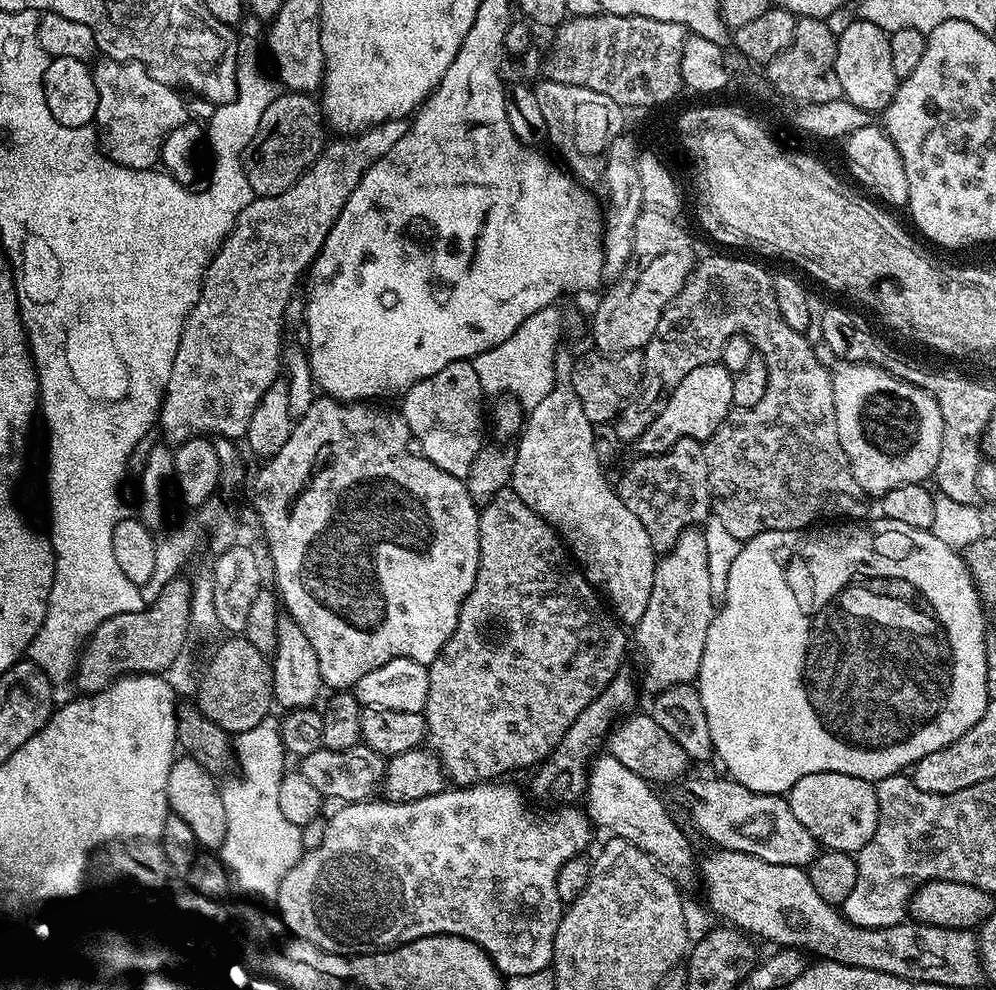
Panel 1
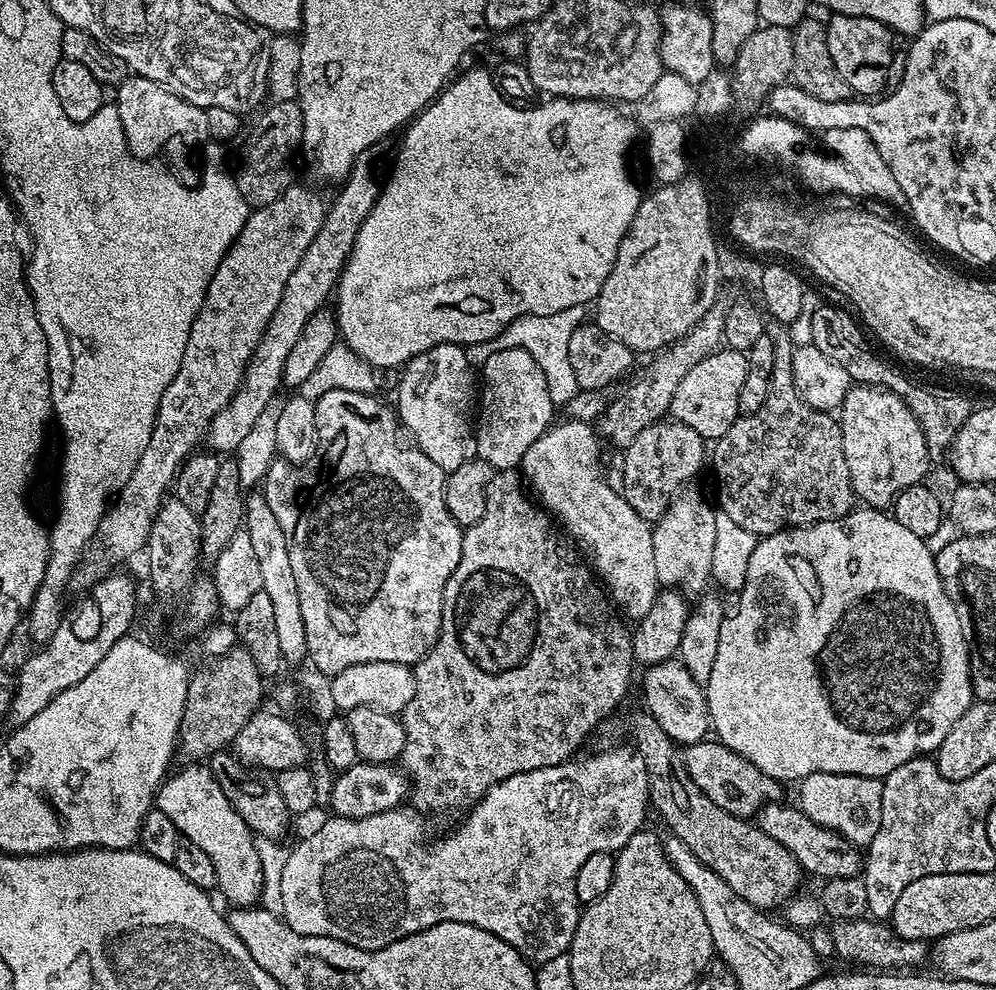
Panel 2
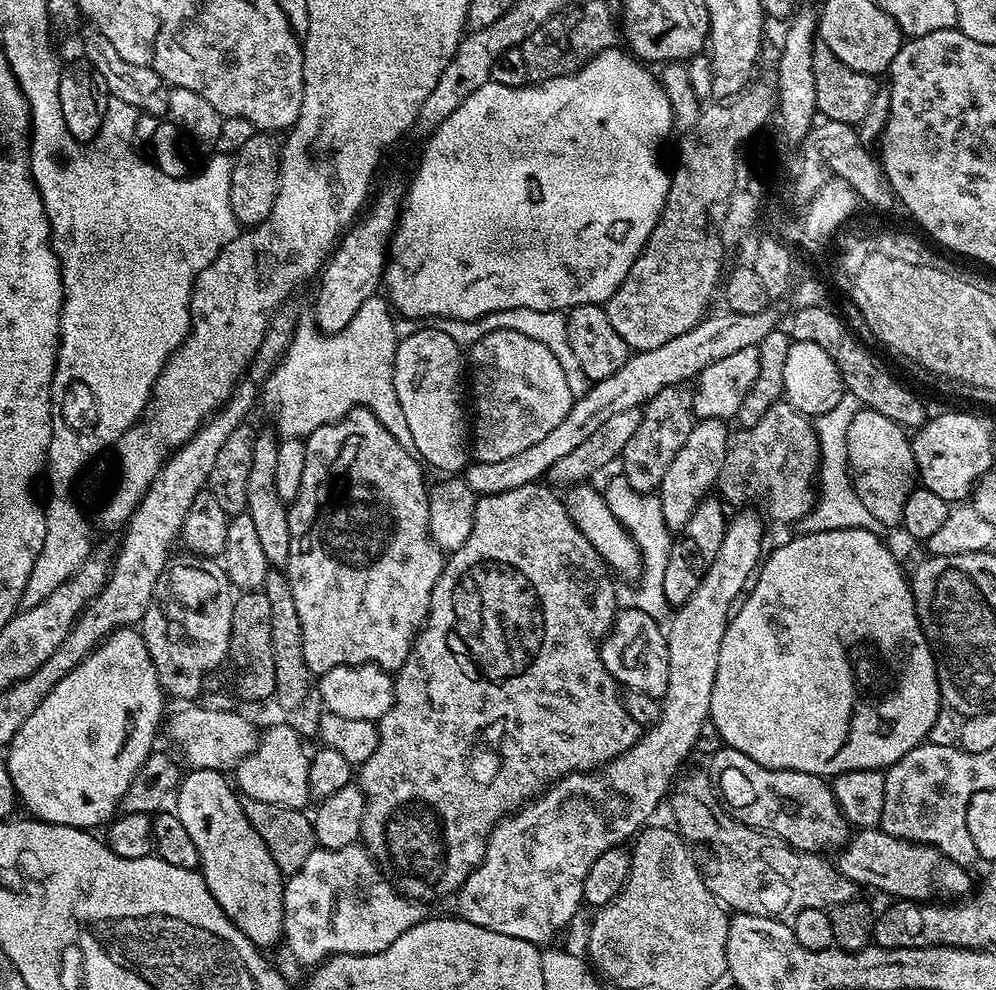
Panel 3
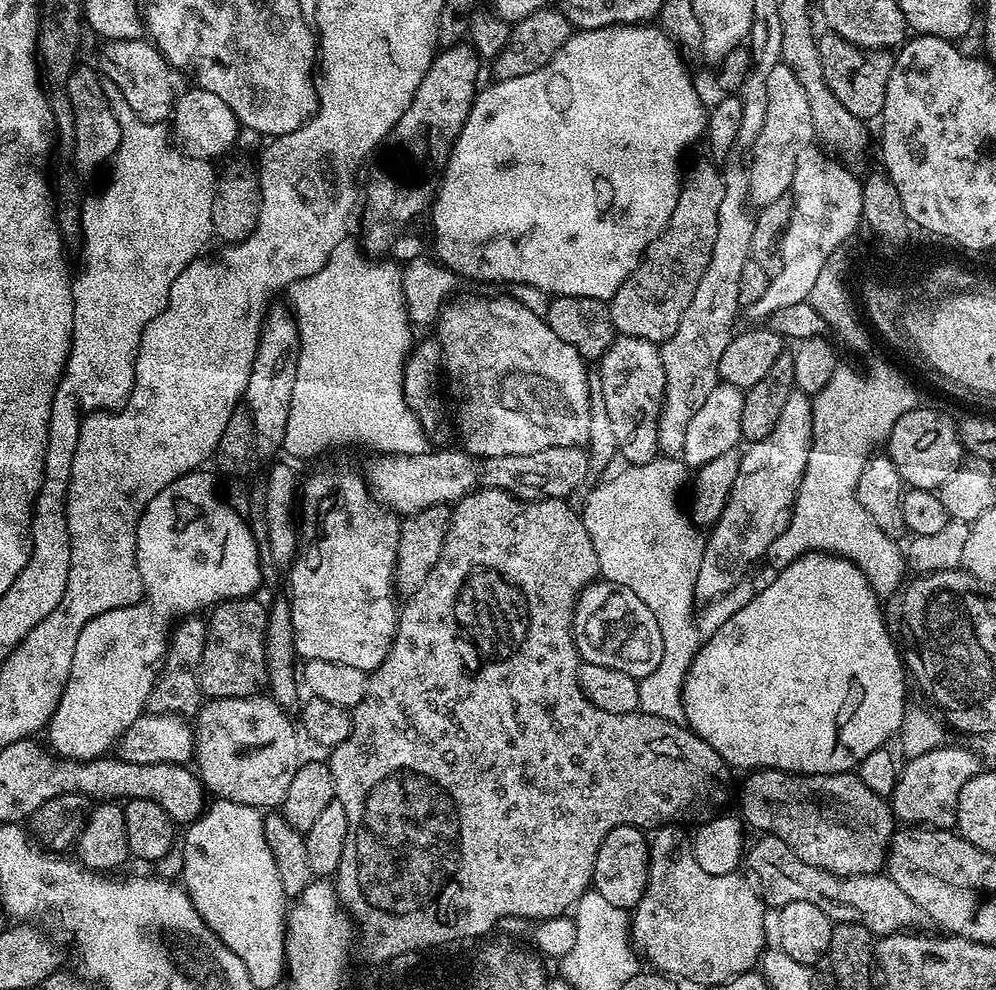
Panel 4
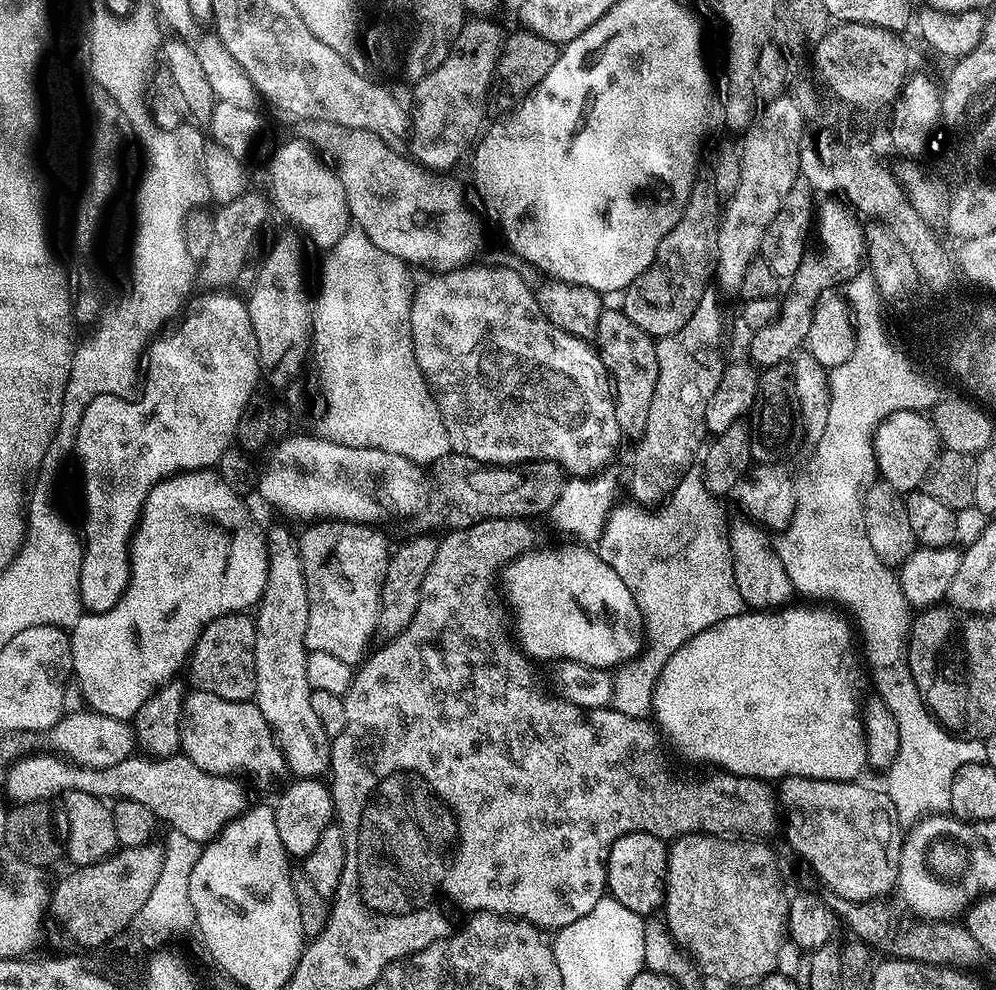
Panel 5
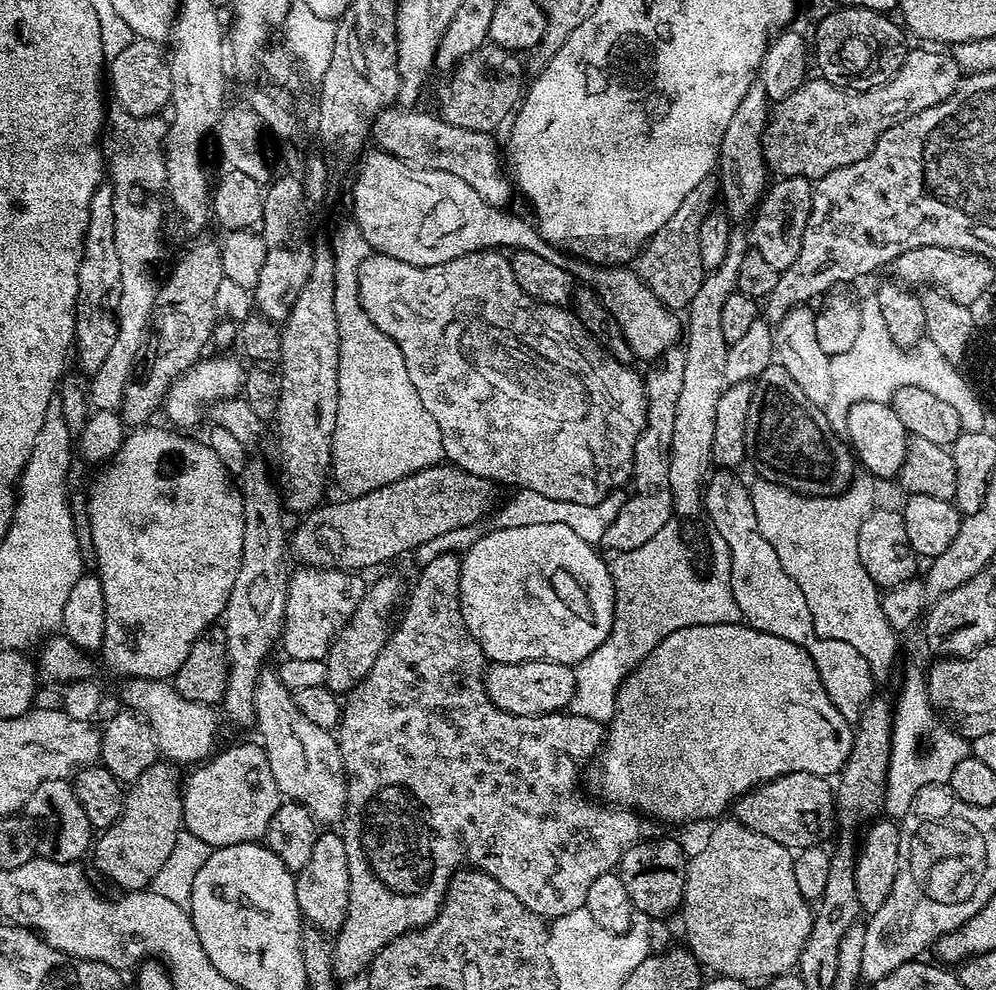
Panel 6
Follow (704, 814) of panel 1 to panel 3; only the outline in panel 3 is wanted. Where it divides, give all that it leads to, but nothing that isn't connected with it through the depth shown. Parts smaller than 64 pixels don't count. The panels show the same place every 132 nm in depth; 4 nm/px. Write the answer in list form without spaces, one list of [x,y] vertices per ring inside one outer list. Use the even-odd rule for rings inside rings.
[[[861,827],[848,837],[848,843],[835,853],[836,869],[857,886],[877,888],[889,892],[892,898],[928,902],[933,899],[932,884],[948,898],[964,898],[969,895],[969,869],[947,860],[940,849],[928,844],[916,844],[913,840],[899,840],[877,827]]]

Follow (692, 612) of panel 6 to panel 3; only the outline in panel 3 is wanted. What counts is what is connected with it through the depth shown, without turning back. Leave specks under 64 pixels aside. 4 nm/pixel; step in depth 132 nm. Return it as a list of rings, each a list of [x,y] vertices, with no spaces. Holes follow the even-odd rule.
[[[623,478],[610,481],[608,489],[604,488],[602,493],[610,510],[616,515],[621,526],[632,536],[633,542],[640,548],[643,556],[643,573],[638,580],[640,589],[636,592],[636,600],[633,601],[632,606],[650,614],[657,623],[665,623],[670,616],[670,605],[664,593],[664,575],[674,537],[662,516],[659,499],[655,495],[639,492]]]

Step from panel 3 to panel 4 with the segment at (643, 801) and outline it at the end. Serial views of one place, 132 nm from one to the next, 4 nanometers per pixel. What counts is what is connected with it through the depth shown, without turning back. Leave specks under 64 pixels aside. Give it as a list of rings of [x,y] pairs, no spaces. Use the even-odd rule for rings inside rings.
[[[793,390],[788,393],[786,406],[778,414],[778,422],[766,438],[751,441],[748,449],[743,449],[738,466],[738,475],[734,478],[734,487],[730,489],[730,498],[726,502],[726,510],[722,510],[720,519],[711,525],[710,534],[704,541],[702,562],[698,568],[696,584],[696,600],[715,602],[720,597],[731,592],[737,583],[748,576],[752,564],[763,561],[770,550],[770,542],[778,538],[786,530],[792,517],[792,505],[796,502],[796,495],[806,470],[806,462],[810,458],[812,445],[812,400],[806,392]]]

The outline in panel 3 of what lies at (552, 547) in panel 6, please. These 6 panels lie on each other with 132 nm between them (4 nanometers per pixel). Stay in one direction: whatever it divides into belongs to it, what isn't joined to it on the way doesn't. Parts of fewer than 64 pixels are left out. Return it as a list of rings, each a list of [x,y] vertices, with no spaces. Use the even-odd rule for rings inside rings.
[[[628,606],[625,612],[624,609],[617,611],[616,618],[612,621],[612,631],[600,641],[600,657],[608,673],[615,677],[617,685],[625,689],[657,698],[663,697],[668,689],[668,637],[657,620],[640,609]]]

